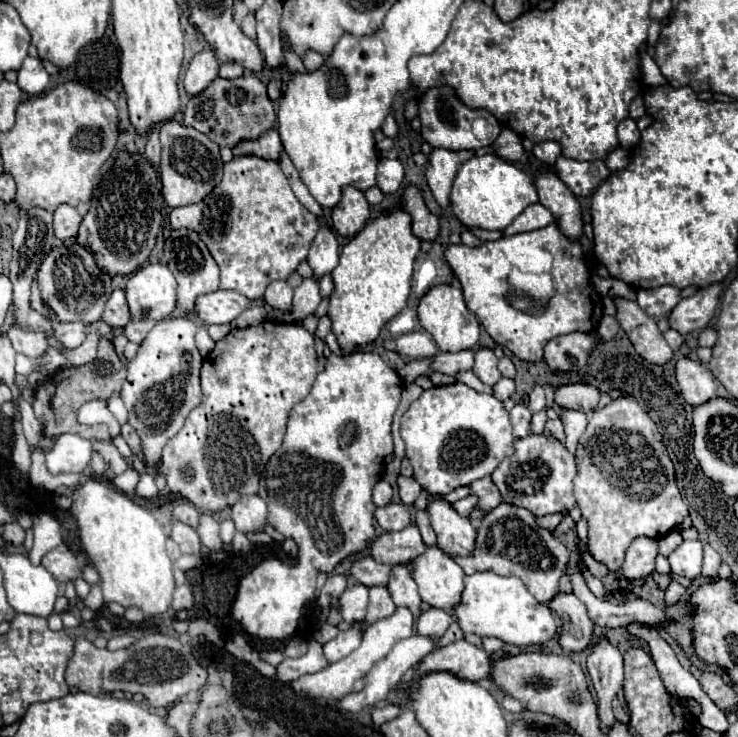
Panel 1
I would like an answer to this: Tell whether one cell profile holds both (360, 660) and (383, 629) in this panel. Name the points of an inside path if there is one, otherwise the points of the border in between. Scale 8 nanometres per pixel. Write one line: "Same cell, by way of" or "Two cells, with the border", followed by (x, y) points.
Same cell, by way of (379, 641)

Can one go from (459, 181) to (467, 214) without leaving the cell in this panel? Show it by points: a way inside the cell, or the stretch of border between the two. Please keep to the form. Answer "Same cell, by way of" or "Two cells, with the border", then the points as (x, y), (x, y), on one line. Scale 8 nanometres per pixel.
Same cell, by way of (455, 192), (462, 202)

